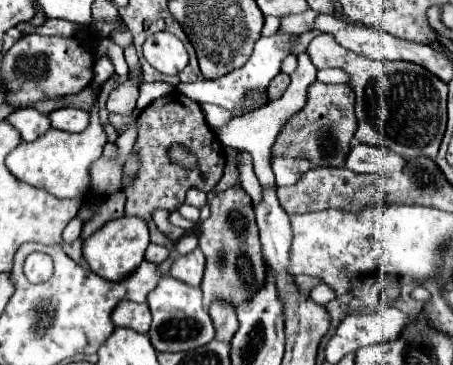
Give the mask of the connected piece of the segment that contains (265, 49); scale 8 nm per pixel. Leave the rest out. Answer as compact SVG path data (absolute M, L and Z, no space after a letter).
M274 33L272 37L262 37L256 41L254 45L254 53L252 57L248 59L248 63L240 69L234 69L230 71L228 75L224 77L218 77L218 79L202 79L202 81L194 81L194 83L178 83L176 89L180 93L184 93L186 97L194 99L196 103L204 105L204 103L214 103L214 105L220 105L228 111L232 111L234 117L238 117L238 107L240 107L240 101L242 99L248 99L248 91L250 89L266 89L268 83L280 73L280 63L282 59L288 55L286 53L286 47L288 47L288 39L290 35L284 35L284 33Z

